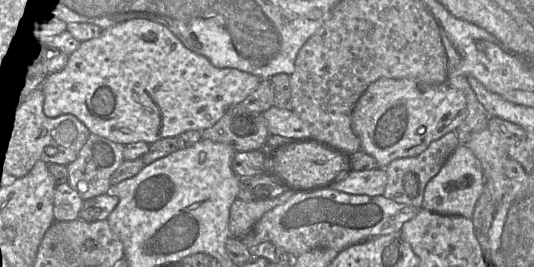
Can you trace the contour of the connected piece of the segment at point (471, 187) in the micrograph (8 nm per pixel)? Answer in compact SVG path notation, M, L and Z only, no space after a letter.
M461 142L439 173L428 182L422 208L440 214L472 218L484 186L485 175L481 161L464 142Z

